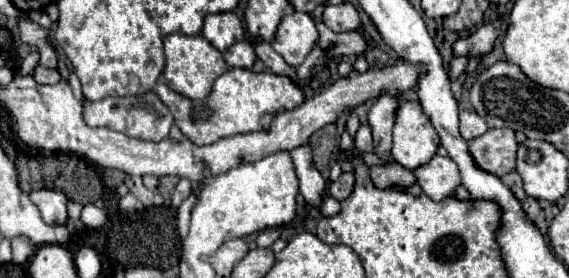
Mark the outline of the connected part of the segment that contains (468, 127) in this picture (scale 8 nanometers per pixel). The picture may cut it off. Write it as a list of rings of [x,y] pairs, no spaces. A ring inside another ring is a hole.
[[[460,112],[460,134],[464,140],[474,140],[488,130],[486,122],[476,112]]]

